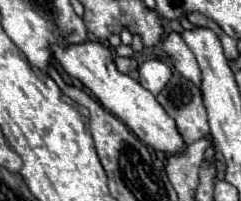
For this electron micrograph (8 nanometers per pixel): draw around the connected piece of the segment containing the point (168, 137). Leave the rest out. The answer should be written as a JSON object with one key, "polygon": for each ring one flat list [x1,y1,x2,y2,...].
{"polygon":[[85,41,81,45,69,45,67,49,53,47,53,55,71,77,79,79,99,99,99,103,107,111,117,115,145,145,149,145,149,147,153,147,157,151,163,151,165,155,167,153,181,153,185,149,185,141,177,133,175,121,157,103,153,93,143,89,129,75,117,71,109,47,105,47,105,45,97,43,97,41]]}

